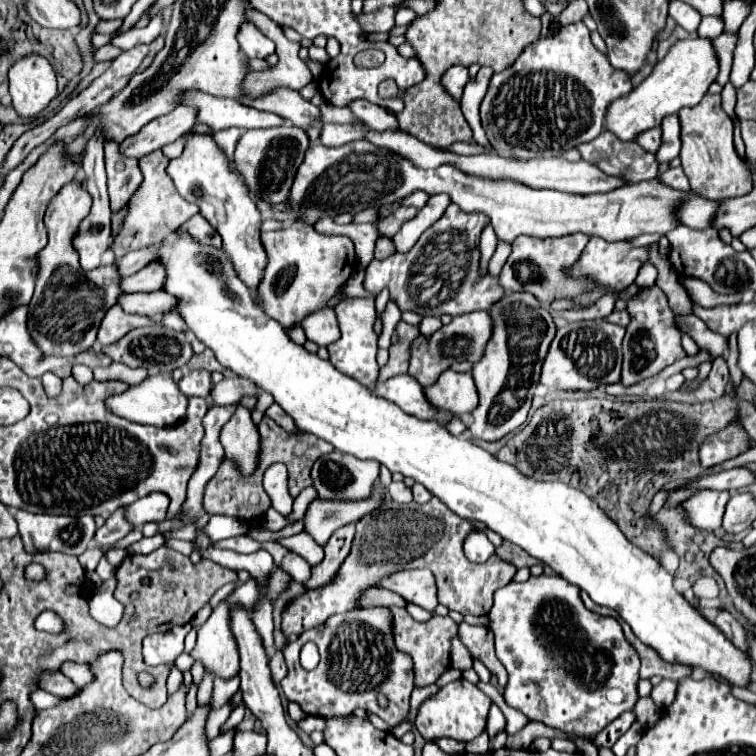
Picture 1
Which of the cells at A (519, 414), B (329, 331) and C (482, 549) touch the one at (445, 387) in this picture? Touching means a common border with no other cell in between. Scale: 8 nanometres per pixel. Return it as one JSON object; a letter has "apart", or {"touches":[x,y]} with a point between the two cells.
{"A":{"touches":[476,390]},"B":"apart","C":"apart"}

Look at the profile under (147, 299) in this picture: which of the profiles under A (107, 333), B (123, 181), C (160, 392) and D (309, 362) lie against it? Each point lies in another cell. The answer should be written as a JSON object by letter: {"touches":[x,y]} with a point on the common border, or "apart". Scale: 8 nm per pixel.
{"A":{"touches":[134,313]},"B":"apart","C":"apart","D":{"touches":[172,295]}}

